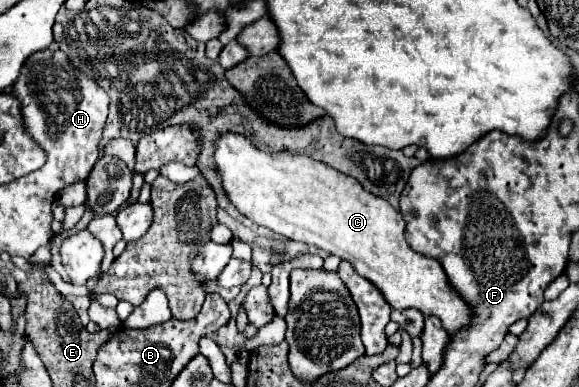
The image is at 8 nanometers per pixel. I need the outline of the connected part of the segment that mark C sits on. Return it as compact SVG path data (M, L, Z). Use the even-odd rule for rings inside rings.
M227 132L217 140L215 164L217 172L223 178L223 188L229 200L237 206L241 214L245 214L255 224L265 226L289 240L311 244L319 250L325 250L327 254L337 254L341 260L351 262L359 276L367 278L369 282L373 282L377 290L381 290L383 298L391 308L395 310L415 308L423 316L437 316L441 318L449 334L455 334L459 328L465 328L471 322L471 310L467 302L457 294L457 290L453 290L453 286L449 284L441 262L415 252L405 240L403 216L383 198L365 192L355 178L337 172L331 166L313 160L311 156L287 152L267 154L255 148L253 142L249 142L249 138L233 132Z

